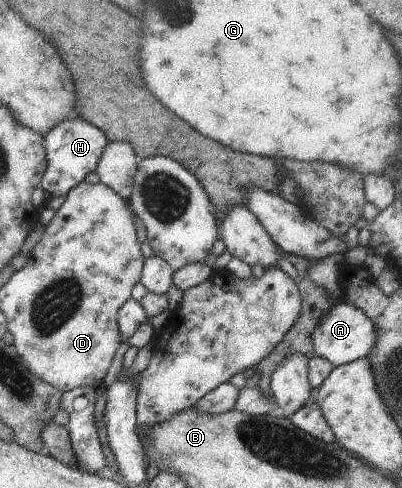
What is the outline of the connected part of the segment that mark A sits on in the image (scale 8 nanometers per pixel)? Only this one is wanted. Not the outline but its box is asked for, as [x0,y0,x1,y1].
[311,302,377,367]

